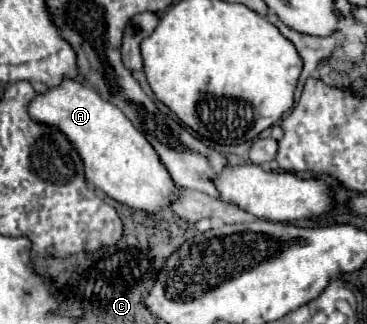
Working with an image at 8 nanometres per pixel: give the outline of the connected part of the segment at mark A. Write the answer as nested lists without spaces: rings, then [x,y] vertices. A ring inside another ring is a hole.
[[[64,80],[60,86],[50,88],[32,100],[30,116],[36,122],[52,124],[62,130],[84,160],[86,180],[116,202],[134,210],[144,210],[146,214],[158,214],[180,196],[180,188],[168,178],[168,170],[164,170],[160,156],[152,150],[144,134],[128,122],[122,110],[104,102],[92,86]]]

